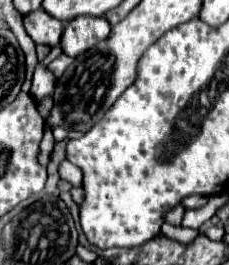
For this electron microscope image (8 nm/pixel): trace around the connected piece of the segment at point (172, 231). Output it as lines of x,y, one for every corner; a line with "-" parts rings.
164,222
164,224
162,224
160,232
162,232
164,236
172,238
172,240
178,240
178,242
182,242
182,244
188,244
188,242
192,242
192,240
198,236
198,230
184,228
184,226
172,226
172,224
168,224
168,222

